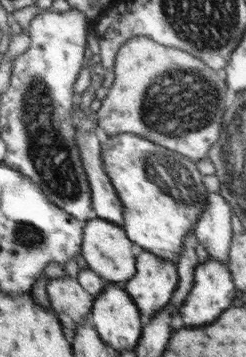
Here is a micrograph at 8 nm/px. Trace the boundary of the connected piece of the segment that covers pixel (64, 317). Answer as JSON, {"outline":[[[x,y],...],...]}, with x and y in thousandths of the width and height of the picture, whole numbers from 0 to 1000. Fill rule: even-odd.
{"outline":[[[276,770],[199,782],[191,818],[211,868],[268,922],[268,944],[293,955],[313,922],[374,885],[390,832],[333,804],[317,776]]]}

